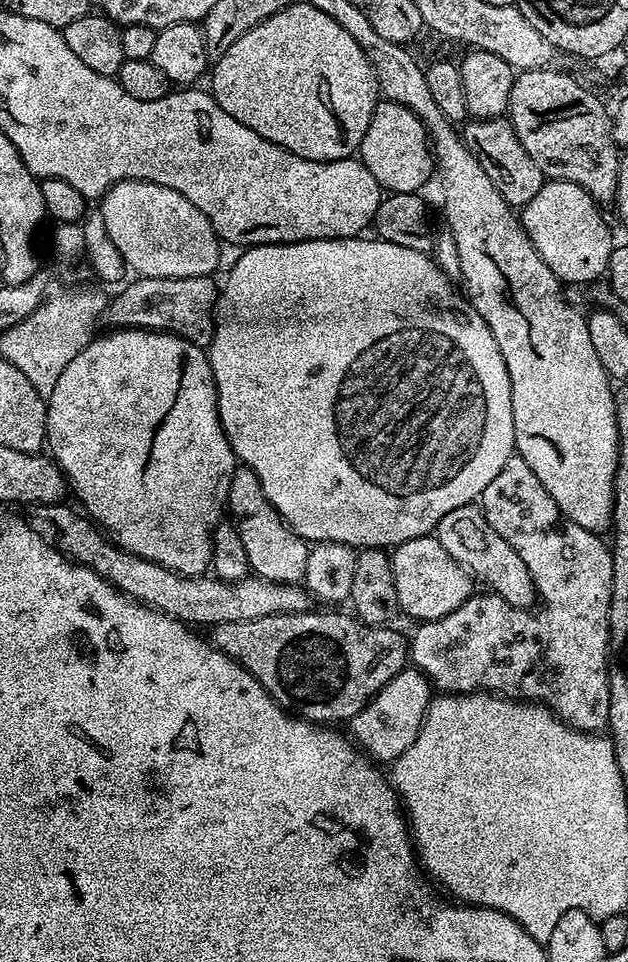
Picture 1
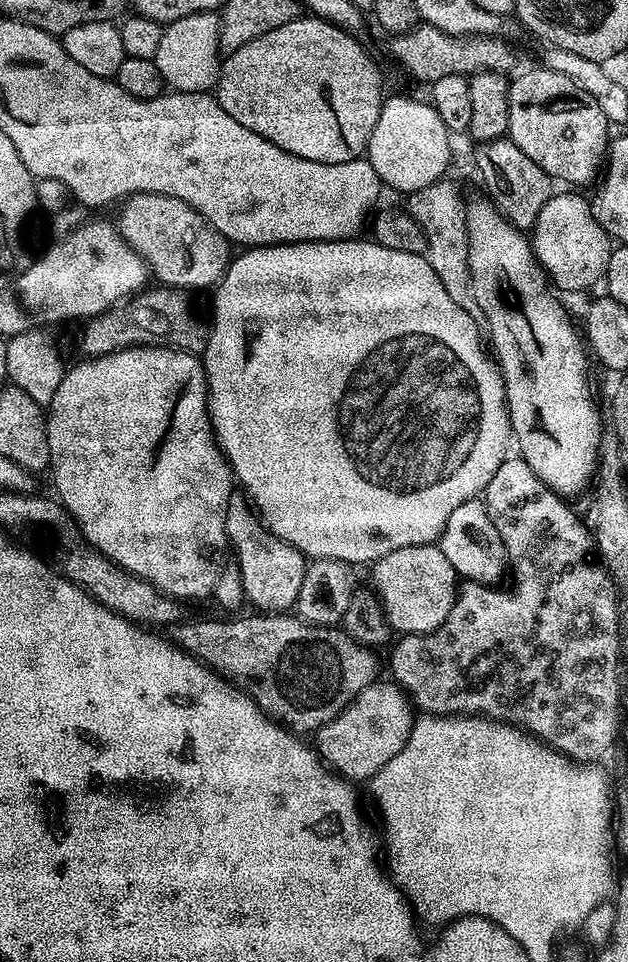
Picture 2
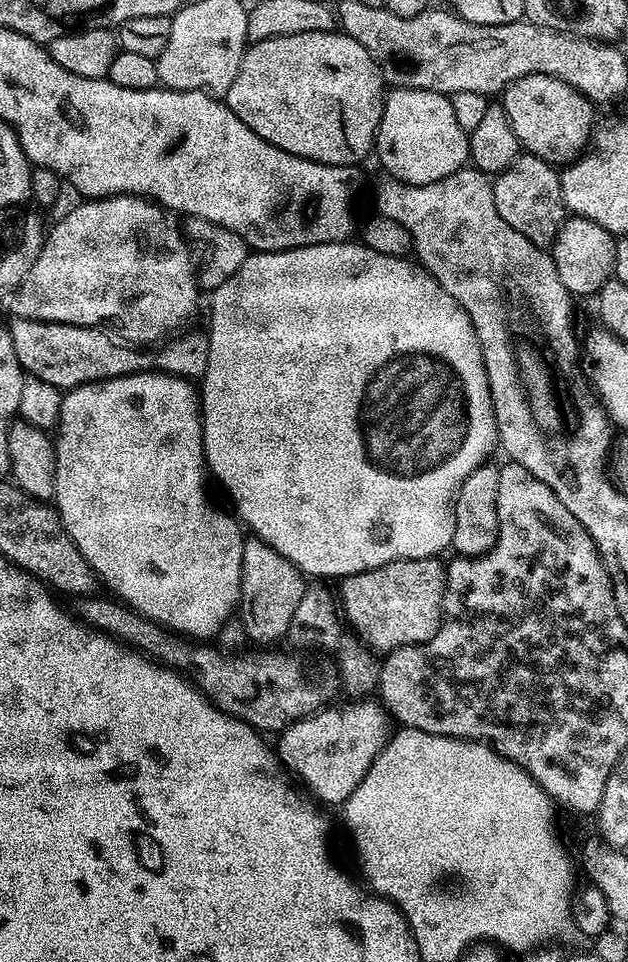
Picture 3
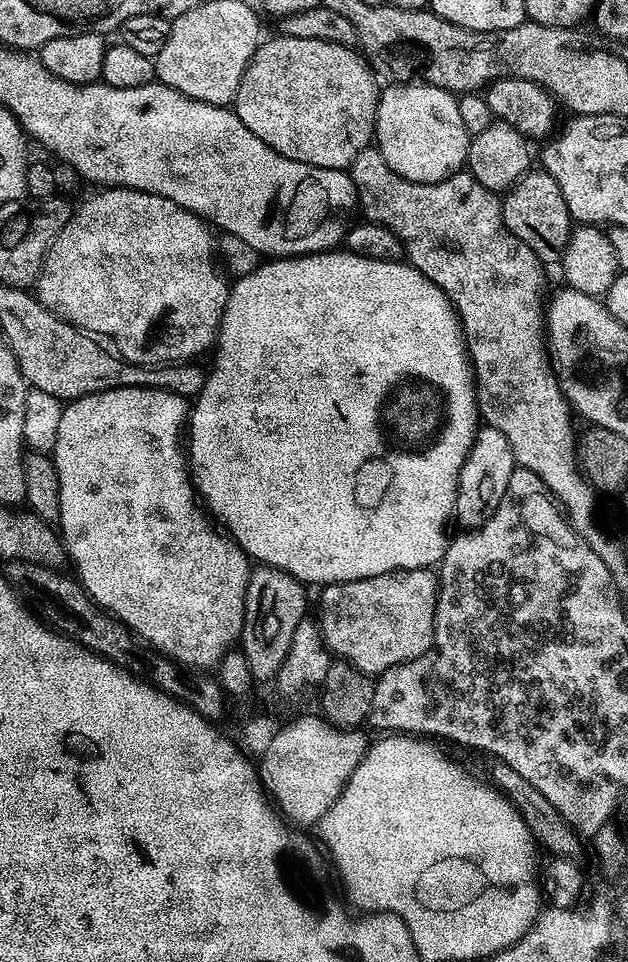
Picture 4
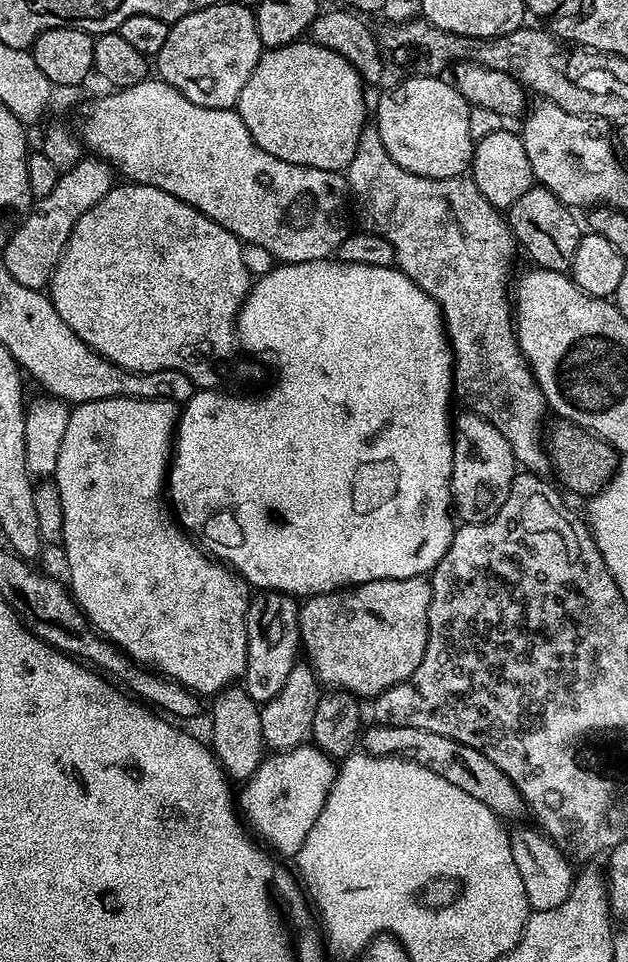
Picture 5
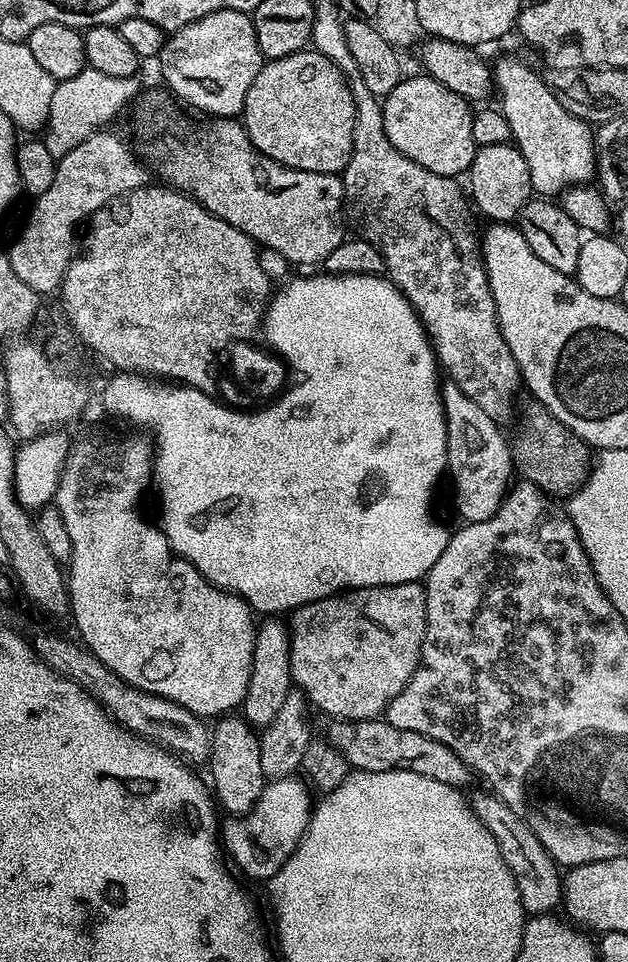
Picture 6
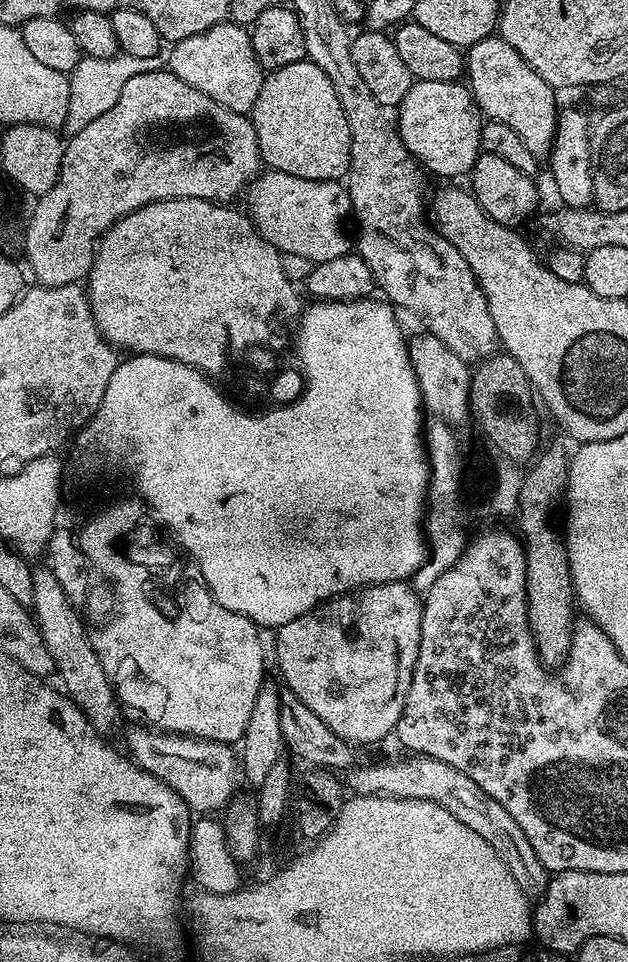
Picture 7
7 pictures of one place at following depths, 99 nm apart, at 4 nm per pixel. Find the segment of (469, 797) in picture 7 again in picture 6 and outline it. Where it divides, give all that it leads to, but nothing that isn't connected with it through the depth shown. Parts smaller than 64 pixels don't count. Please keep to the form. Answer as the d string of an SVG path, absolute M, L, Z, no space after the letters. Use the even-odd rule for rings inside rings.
M485 792L471 797L470 803L477 818L488 827L490 834L498 842L502 858L516 879L525 913L529 917L555 913L562 904L561 869L551 854L544 849L540 839L531 832L523 819L516 815L515 810L495 795Z

